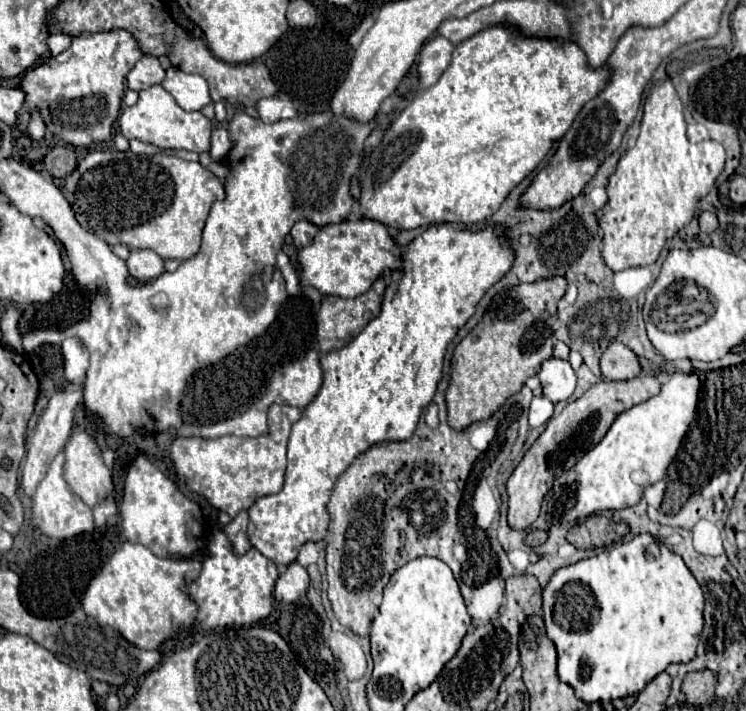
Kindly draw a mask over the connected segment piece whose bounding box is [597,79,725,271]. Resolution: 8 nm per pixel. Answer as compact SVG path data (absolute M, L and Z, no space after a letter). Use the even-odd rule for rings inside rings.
M669 79L651 85L643 107L645 109L637 143L619 159L619 165L607 185L609 203L597 213L599 227L603 229L603 259L611 271L651 265L665 247L667 237L673 237L693 219L697 203L711 191L719 173L725 167L725 149L721 143L711 139L701 143L691 143L687 139L683 103Z

